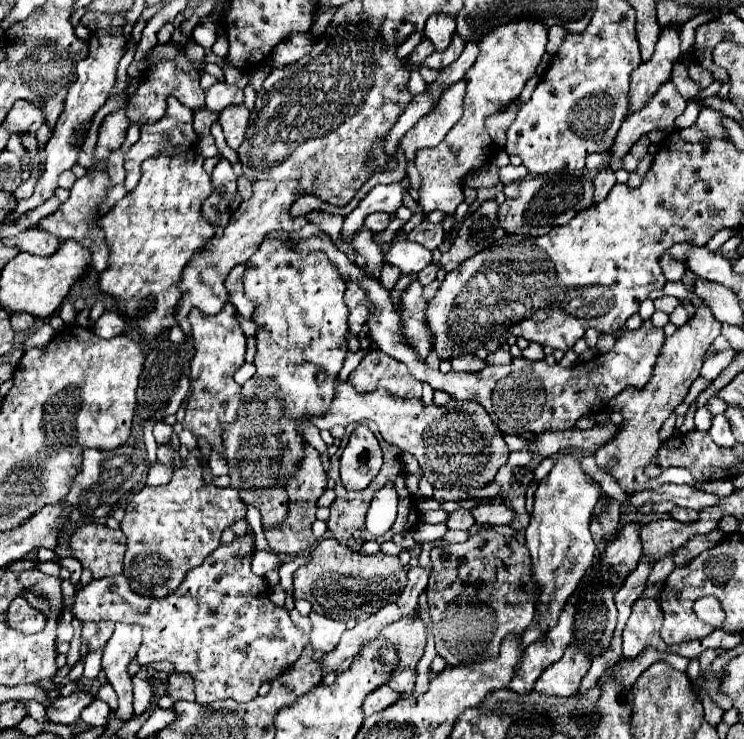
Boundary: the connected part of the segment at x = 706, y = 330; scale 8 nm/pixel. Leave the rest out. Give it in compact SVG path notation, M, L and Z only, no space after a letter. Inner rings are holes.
M703 305L697 309L697 313L675 331L673 337L665 339L665 345L657 357L657 365L655 365L655 373L649 379L649 383L641 389L625 389L625 393L619 393L613 401L609 401L609 409L611 411L619 411L625 419L623 429L615 435L615 439L611 439L607 445L599 447L595 453L597 459L597 467L601 471L609 471L613 475L613 479L619 483L619 487L625 493L639 493L639 491L649 491L655 489L663 483L675 483L675 485L697 485L697 481L693 481L691 473L685 469L667 469L665 473L659 475L659 479L651 479L643 473L645 465L651 461L651 457L655 455L655 451L661 445L659 439L659 429L663 425L663 421L671 415L671 411L677 409L679 403L683 403L685 395L689 393L691 383L699 377L701 373L701 365L703 365L703 357L707 353L707 349L711 347L711 343L721 335L721 323L713 317L713 313L709 313L709 307ZM609 461L617 461L613 467L609 467Z

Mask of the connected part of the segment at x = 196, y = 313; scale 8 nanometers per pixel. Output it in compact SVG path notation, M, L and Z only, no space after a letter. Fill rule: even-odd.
M225 303L223 309L215 315L205 315L199 309L193 309L193 313L189 313L189 323L193 329L193 339L195 339L195 359L191 363L191 393L189 393L187 407L185 407L183 429L189 429L195 437L205 437L211 443L211 449L219 451L221 455L223 455L221 429L225 429L225 425L231 425L231 421L237 419L237 409L241 405L241 387L233 381L233 375L245 361L247 339L241 333L241 327L237 325L235 315L237 315L237 309L233 303Z

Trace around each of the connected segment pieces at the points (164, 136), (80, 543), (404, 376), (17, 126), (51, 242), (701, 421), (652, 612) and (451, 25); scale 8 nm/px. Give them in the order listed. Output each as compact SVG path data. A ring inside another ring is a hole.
M169 97L167 99L167 113L165 117L159 121L159 123L153 123L153 125L145 125L141 127L141 137L139 141L129 149L129 153L125 155L125 171L127 171L127 179L125 179L125 189L127 193L131 193L135 189L135 185L139 183L141 179L141 163L149 157L155 157L159 153L167 153L171 155L177 147L181 151L191 151L195 149L197 145L197 133L193 131L193 111L185 105L181 105L175 97Z
M83 525L71 535L69 551L93 573L93 579L123 573L125 535L105 525Z
M379 349L363 357L359 367L349 375L349 383L357 393L371 393L383 387L397 397L421 397L421 381L417 381L409 369L401 365L401 361L393 361L393 357L381 353Z
M17 101L3 123L11 135L35 135L43 125L43 113L29 101Z
M27 229L15 237L2 238L1 241L5 245L17 247L19 251L39 255L39 257L51 257L59 247L57 237L53 237L45 231L39 231L39 229Z
M699 407L695 413L695 429L697 431L709 431L711 421L713 421L713 415L705 407Z
M643 597L637 599L633 605L633 613L627 621L627 627L623 631L623 657L635 659L649 647L663 653L675 653L659 637L661 621L663 613L657 599L643 599Z
M433 15L425 25L425 37L435 45L437 51L445 51L455 35L455 17Z

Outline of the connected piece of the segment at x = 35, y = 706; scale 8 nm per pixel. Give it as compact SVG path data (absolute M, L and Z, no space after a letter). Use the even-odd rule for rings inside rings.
M27 701L27 709L29 709L29 715L31 715L35 721L39 721L39 723L49 723L47 711L45 711L45 707L43 707L41 703L37 703L37 701Z

